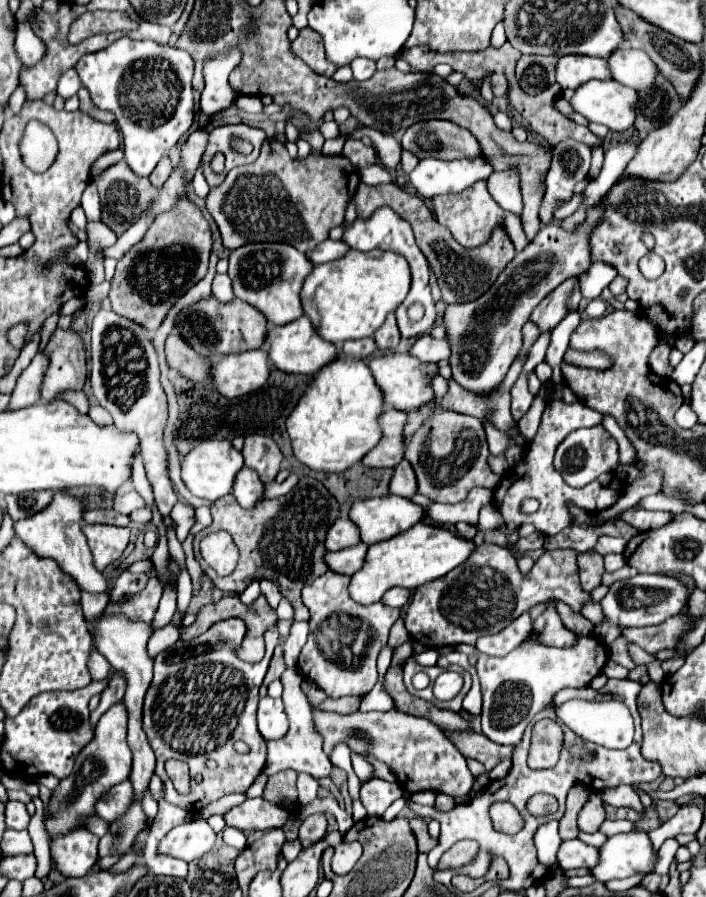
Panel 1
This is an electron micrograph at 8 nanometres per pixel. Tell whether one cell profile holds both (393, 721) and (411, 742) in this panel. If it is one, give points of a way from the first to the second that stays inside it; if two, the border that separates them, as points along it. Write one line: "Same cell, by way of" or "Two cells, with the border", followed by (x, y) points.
Same cell, by way of (403, 729)

